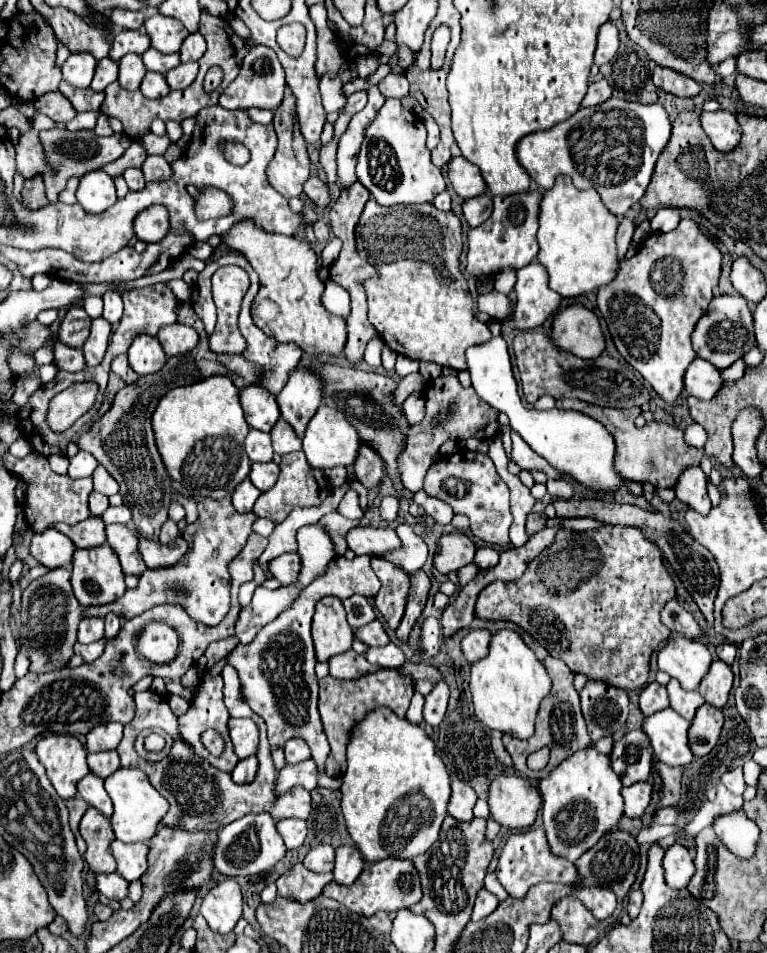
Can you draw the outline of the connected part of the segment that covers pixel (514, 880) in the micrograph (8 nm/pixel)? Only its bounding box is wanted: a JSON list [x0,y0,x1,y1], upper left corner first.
[497,828,579,898]

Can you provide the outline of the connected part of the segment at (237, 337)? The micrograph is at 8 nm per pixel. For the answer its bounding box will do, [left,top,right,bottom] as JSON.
[209,265,250,354]

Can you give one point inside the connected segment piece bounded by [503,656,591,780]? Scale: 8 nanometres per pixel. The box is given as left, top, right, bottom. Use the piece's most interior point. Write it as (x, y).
(560, 726)

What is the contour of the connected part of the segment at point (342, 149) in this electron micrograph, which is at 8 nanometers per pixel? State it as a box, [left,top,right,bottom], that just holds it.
[337,132,363,190]

